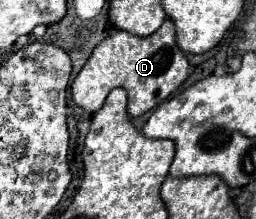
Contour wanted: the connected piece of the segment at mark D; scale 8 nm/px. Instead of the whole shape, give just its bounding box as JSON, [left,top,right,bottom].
[70,19,186,117]

